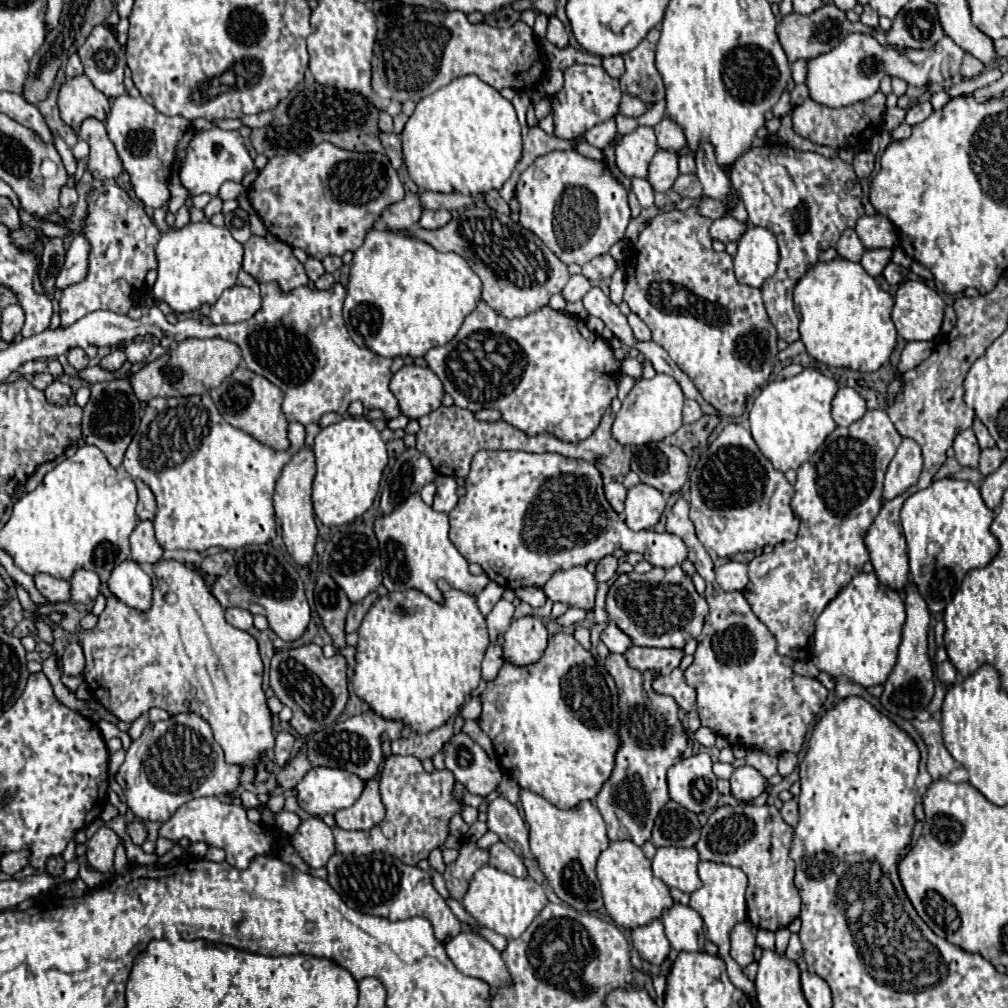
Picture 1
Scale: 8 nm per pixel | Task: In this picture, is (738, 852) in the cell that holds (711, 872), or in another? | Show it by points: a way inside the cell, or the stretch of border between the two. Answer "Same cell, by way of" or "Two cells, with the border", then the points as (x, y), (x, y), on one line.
Two cells, with the border (701, 861), (729, 864), (744, 871), (744, 874), (748, 877), (748, 887), (745, 893), (747, 919)

